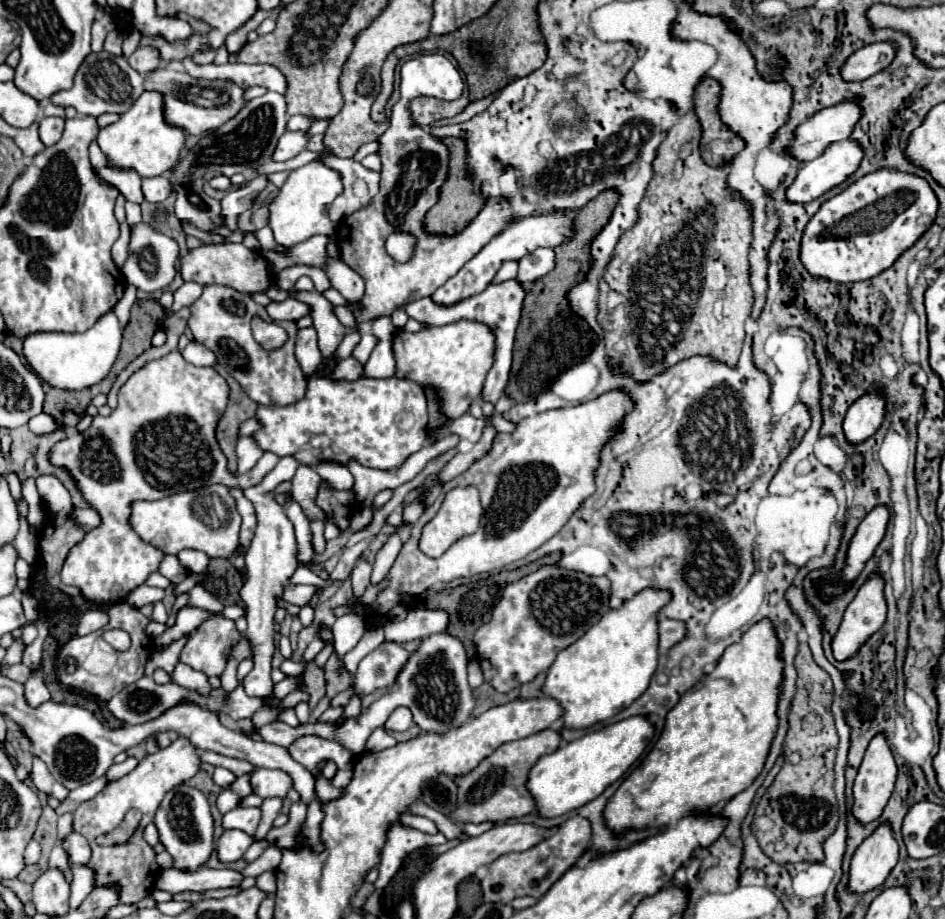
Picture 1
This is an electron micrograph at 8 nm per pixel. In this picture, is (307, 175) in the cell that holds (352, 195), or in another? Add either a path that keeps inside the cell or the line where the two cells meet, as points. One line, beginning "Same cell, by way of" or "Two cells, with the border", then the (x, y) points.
Two cells, with the border (321, 160), (326, 162), (327, 167), (339, 172), (343, 183), (342, 194), (332, 202), (329, 209), (329, 218), (337, 225)

